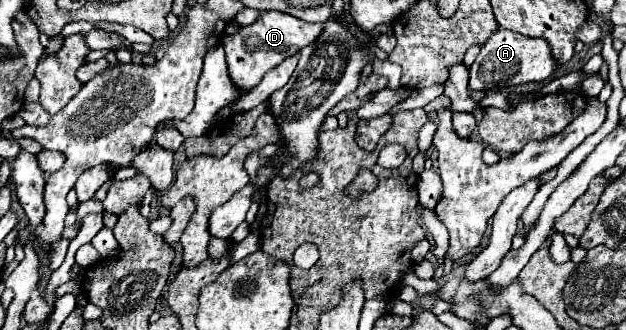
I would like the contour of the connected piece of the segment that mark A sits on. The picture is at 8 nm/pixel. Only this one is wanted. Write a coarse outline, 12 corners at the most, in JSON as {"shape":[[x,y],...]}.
{"shape":[[497,28],[469,88],[545,82],[557,68],[543,38]]}

